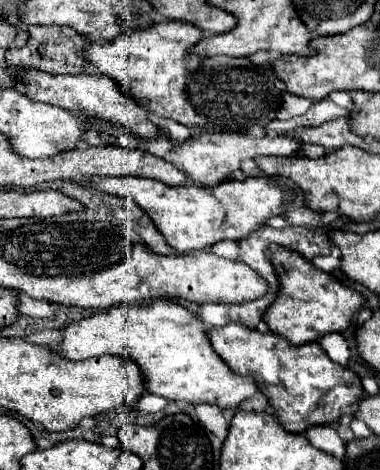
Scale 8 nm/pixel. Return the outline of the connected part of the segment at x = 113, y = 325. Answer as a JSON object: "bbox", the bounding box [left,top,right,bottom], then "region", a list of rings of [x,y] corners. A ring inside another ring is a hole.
{"bbox":[55,300,257,408],"region":[[[155,300],[145,306],[123,304],[109,312],[93,314],[79,322],[69,322],[61,330],[61,334],[63,334],[61,342],[55,346],[57,354],[65,354],[65,358],[69,360],[85,360],[101,354],[117,354],[119,358],[125,358],[125,360],[129,358],[139,366],[143,374],[145,390],[149,394],[157,394],[167,400],[185,400],[189,404],[215,404],[219,408],[237,408],[239,402],[247,400],[257,392],[257,384],[249,376],[233,374],[231,368],[227,368],[225,362],[215,354],[207,338],[207,326],[201,324],[195,318],[195,314],[191,314],[187,308],[171,300]]]}

